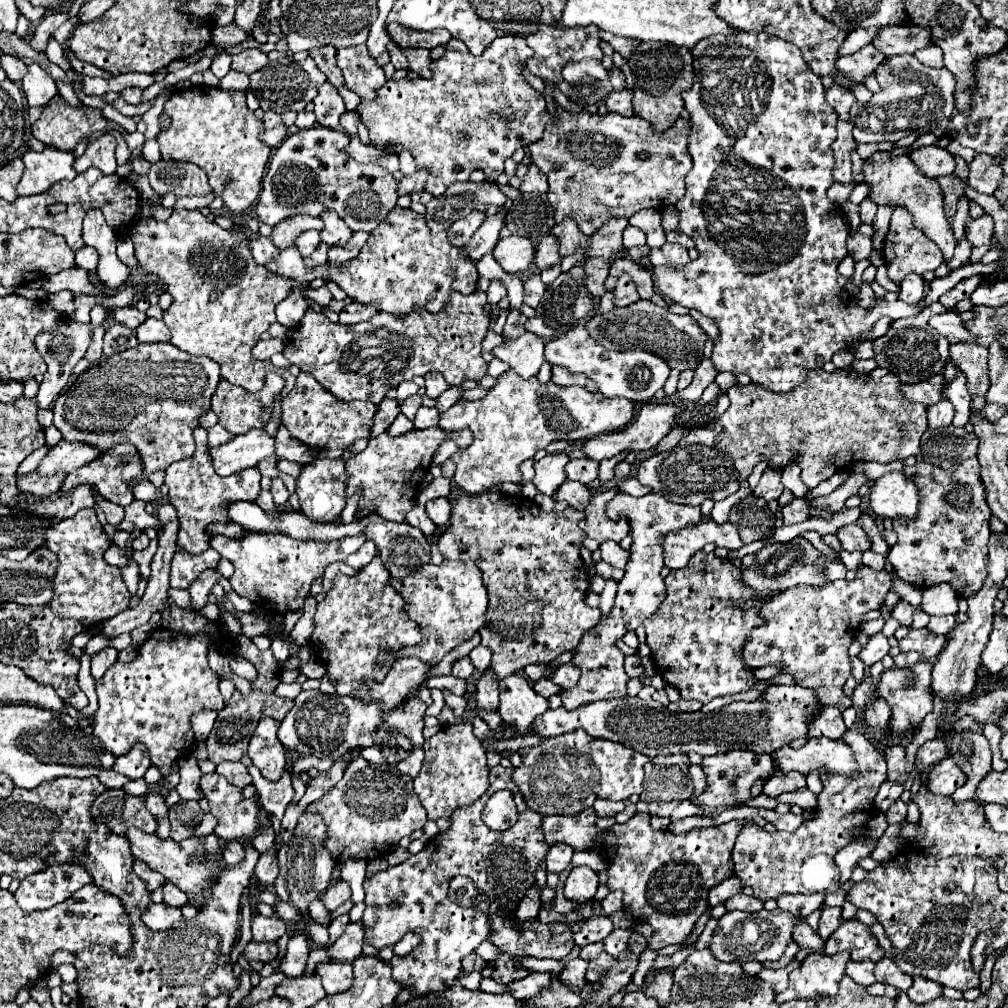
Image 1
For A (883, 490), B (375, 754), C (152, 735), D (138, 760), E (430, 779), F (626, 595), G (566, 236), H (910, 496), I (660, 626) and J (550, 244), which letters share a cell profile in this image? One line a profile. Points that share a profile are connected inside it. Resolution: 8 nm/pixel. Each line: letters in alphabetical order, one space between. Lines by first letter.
A H
B
C
D
E
F
G
I
J

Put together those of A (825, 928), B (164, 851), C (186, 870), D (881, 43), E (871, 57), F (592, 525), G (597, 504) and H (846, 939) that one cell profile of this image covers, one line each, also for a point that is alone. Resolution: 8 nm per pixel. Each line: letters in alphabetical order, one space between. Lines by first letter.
A
B C
D
E
F G
H

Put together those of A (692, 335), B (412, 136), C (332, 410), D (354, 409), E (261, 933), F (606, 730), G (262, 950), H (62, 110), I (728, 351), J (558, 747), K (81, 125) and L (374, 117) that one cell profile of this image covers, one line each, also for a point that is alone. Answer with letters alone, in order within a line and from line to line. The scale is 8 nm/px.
A
B L
C D
E
F
G
H K
I
J

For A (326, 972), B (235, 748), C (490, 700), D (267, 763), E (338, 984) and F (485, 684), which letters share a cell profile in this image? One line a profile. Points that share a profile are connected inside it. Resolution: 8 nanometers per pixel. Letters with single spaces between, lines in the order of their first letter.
A E
B
C F
D

